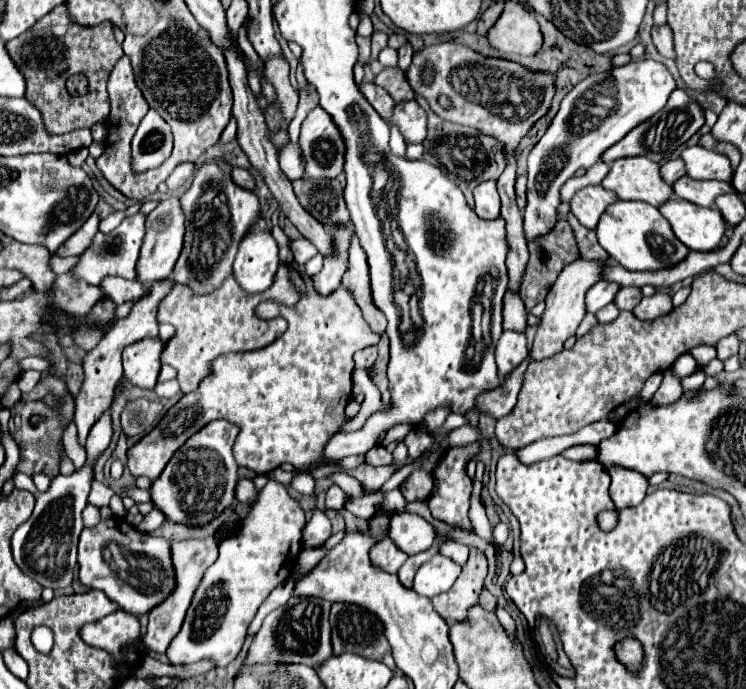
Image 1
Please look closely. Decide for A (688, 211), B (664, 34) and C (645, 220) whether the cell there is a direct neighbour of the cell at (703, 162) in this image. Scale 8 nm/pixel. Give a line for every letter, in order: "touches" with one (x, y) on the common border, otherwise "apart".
A: apart
B: apart
C: apart

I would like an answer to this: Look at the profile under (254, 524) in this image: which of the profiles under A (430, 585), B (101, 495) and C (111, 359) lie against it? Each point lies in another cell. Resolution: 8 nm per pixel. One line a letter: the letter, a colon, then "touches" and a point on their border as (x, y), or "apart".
A: apart
B: apart
C: apart

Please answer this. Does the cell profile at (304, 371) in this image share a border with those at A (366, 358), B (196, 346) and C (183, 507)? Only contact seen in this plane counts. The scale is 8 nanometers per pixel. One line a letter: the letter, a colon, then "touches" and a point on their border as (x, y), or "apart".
A: touches (358, 351)
B: touches (239, 351)
C: touches (198, 431)

